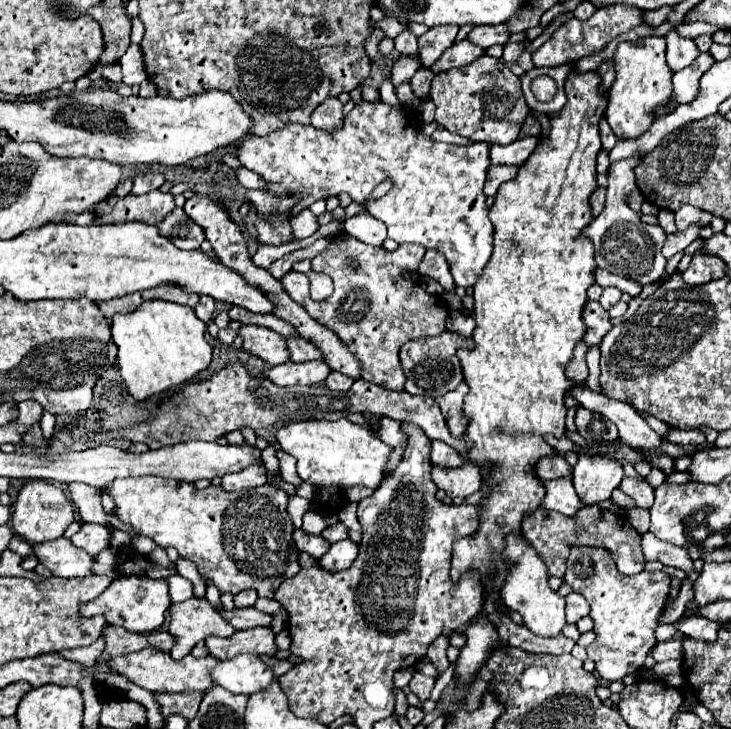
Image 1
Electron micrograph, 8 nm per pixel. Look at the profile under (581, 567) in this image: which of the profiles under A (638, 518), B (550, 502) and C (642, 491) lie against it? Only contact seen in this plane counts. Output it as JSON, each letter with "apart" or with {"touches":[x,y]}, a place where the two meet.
{"A":"apart","B":"apart","C":"apart"}

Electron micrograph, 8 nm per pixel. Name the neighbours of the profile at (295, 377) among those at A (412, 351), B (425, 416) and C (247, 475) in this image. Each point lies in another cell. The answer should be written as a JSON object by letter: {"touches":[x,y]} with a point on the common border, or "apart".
{"A":"apart","B":{"touches":[291,385]},"C":"apart"}

